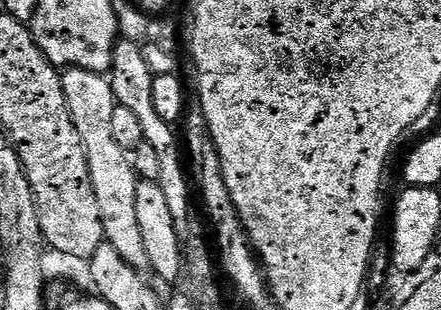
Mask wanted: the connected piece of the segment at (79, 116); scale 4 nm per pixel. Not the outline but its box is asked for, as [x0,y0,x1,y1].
[61,67,150,268]

